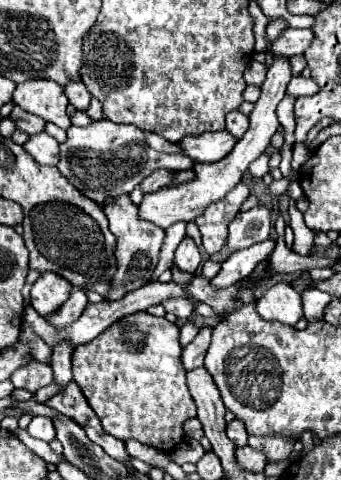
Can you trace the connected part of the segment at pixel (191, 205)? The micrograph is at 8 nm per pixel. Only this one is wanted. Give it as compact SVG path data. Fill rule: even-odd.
M275 56L273 64L267 72L267 78L263 82L261 96L255 102L255 110L249 114L249 128L247 128L245 136L241 140L237 140L235 148L223 160L211 162L211 164L195 164L193 166L193 172L195 172L193 180L183 182L183 184L171 184L171 186L165 186L165 188L145 196L141 206L139 206L141 218L145 218L145 220L149 220L161 228L169 228L171 224L175 224L179 220L193 222L197 216L201 216L205 212L205 208L209 204L213 204L213 202L221 200L225 194L229 194L241 182L247 166L267 150L271 136L279 130L281 124L279 124L277 114L275 114L275 108L283 100L285 88L289 84L291 76L293 76L293 72L291 72L289 56Z

